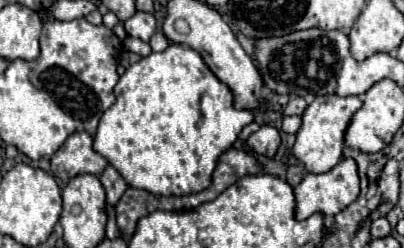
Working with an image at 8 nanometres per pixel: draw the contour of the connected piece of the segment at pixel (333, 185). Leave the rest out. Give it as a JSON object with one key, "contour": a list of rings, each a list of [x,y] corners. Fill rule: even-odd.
{"contour":[[[344,158],[338,166],[324,174],[306,174],[304,180],[294,188],[296,194],[296,218],[306,220],[314,212],[322,212],[324,216],[334,216],[344,210],[350,202],[354,202],[360,194],[360,176],[358,166],[352,158]]]}

